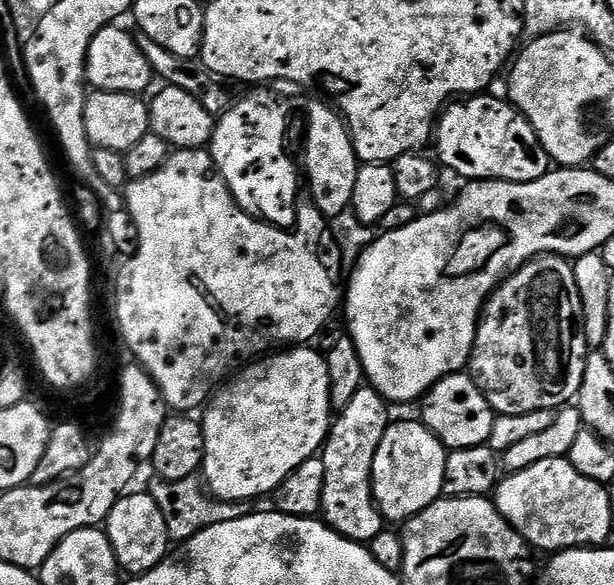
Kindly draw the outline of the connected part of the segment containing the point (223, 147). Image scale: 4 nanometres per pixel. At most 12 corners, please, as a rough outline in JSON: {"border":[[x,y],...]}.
{"border":[[269,89],[215,121],[214,166],[245,214],[298,221],[286,106]]}

